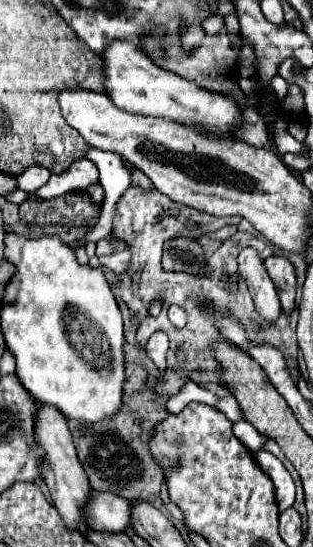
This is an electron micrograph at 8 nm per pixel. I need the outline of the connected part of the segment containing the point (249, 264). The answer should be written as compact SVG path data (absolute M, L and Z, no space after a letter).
M245 247L239 253L239 275L245 279L249 293L255 301L255 307L265 323L275 321L281 315L281 303L277 297L277 289L263 265L263 259L253 247Z

